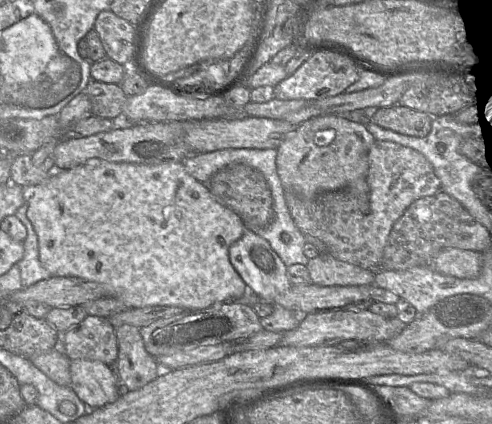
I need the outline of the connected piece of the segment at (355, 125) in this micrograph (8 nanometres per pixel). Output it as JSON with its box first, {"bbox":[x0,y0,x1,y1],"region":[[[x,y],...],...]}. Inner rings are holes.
{"bbox":[276,114,375,197],"region":[[[325,114],[312,117],[294,126],[277,148],[276,166],[285,192],[293,191],[301,197],[314,197],[324,192],[339,189],[352,189],[360,193],[369,193],[366,176],[369,168],[368,153],[375,142],[374,136],[366,124],[349,120],[338,114]]]}

